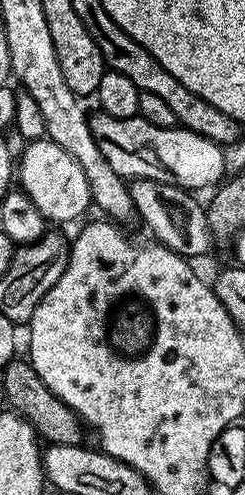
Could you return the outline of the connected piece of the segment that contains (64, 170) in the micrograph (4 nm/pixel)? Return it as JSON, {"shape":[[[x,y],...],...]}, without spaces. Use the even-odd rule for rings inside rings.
{"shape":[[[44,137],[39,142],[27,142],[21,158],[16,162],[16,178],[20,183],[22,193],[29,196],[32,204],[42,213],[47,223],[70,222],[78,218],[86,209],[91,209],[88,176],[84,176],[84,168],[60,148],[60,144],[51,142]]]}

